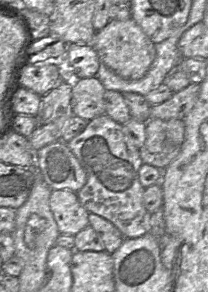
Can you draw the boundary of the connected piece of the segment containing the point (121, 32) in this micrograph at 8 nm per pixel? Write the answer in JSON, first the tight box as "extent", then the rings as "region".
{"extent":[93,18,156,80],"region":[[[133,18],[111,19],[93,38],[93,48],[108,68],[126,80],[139,80],[145,76],[156,56],[155,44]]]}

